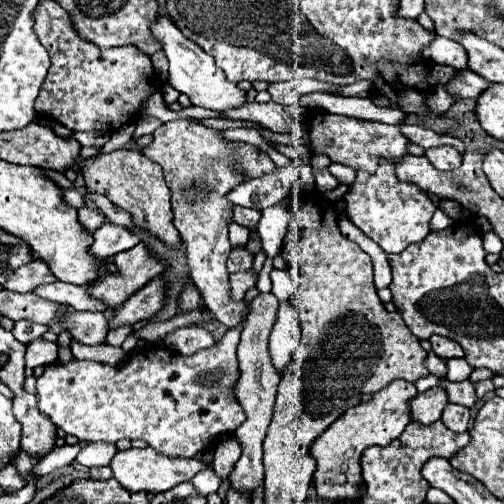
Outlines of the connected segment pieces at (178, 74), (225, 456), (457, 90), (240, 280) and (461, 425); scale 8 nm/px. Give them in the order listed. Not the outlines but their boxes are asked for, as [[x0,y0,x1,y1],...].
[[153,15,247,111],[213,437,241,479],[447,69,489,99],[231,269,257,299],[441,403,469,433]]

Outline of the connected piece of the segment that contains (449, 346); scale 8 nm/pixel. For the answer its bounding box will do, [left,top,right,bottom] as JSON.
[431,335,465,359]

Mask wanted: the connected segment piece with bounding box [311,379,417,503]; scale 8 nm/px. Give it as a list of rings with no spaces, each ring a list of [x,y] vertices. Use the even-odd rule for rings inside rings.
[[[397,379],[391,381],[385,389],[375,393],[369,401],[347,409],[321,437],[315,439],[311,447],[311,455],[317,461],[317,471],[313,475],[317,495],[329,501],[349,501],[357,503],[359,497],[359,483],[361,477],[361,453],[371,445],[387,445],[391,443],[409,423],[411,423],[411,409],[409,401],[417,397],[415,383]]]

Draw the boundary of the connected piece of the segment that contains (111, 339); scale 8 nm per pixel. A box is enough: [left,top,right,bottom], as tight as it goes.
[107,325,133,347]

